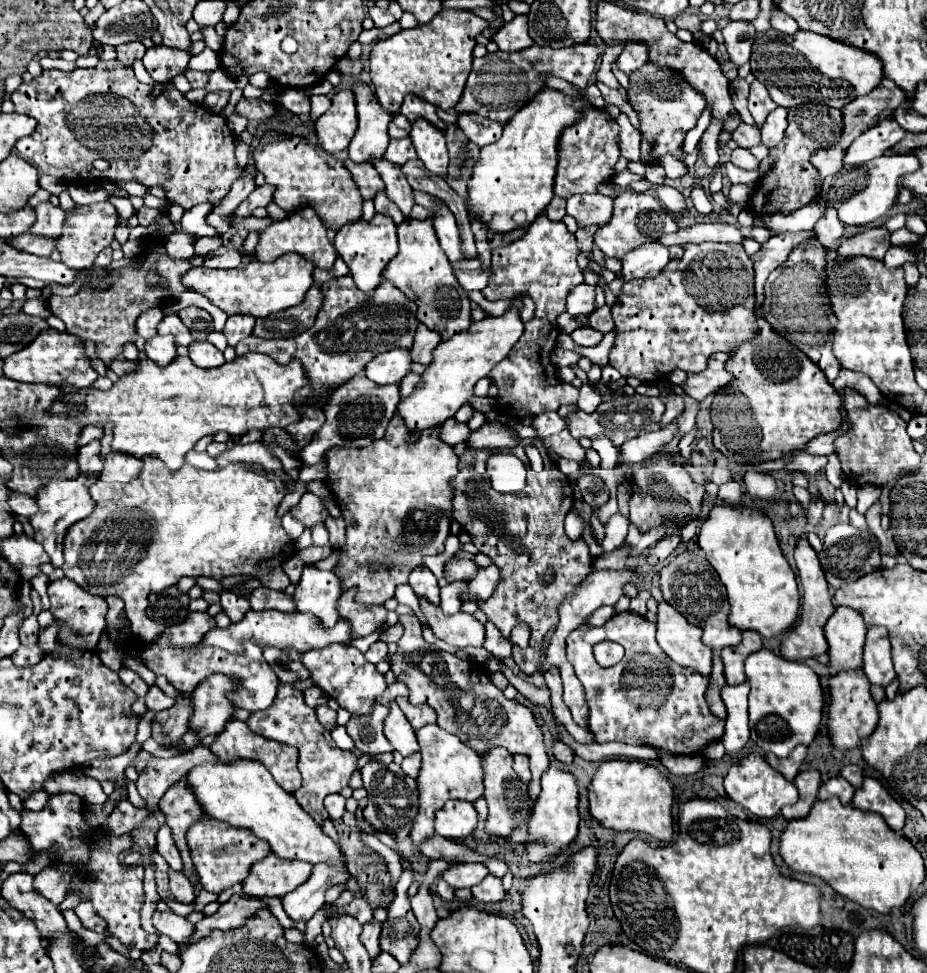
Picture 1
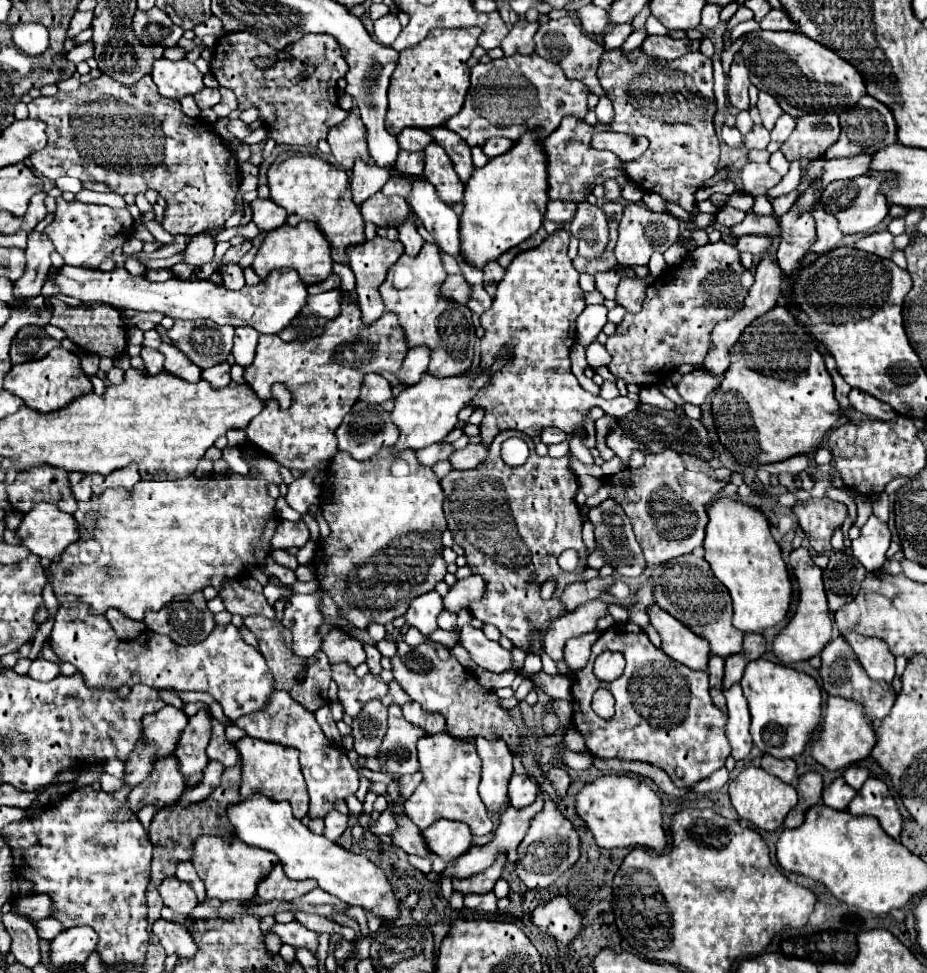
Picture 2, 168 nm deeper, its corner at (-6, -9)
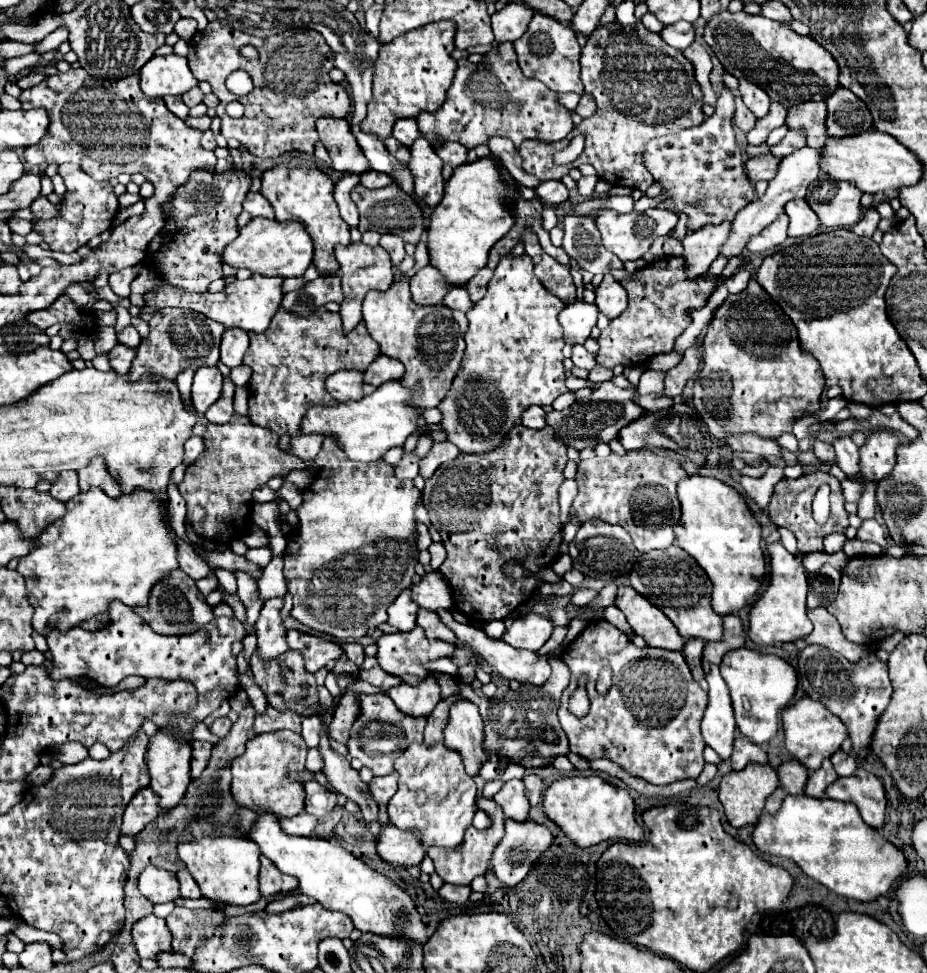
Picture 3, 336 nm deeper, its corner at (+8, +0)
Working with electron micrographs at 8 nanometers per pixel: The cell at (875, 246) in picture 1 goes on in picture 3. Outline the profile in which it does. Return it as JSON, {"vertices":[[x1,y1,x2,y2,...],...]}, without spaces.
{"vertices":[[872,206,872,208,868,208,868,212,862,216,862,220,852,226,852,232,858,234,858,236,864,236,864,238,870,238,872,232,876,230,878,222,880,222,880,214,878,214,876,208]]}

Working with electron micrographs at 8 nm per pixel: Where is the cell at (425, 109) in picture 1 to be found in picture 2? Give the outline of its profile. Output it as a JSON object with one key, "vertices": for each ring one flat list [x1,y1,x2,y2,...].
{"vertices":[[432,127,432,129,426,129,426,131,434,137,434,141,438,145,444,147,444,151,448,153,448,157,454,163,456,173,460,175,460,181,466,183,468,177,474,171,472,157,470,157,470,147,466,145,466,141,462,141,462,137,458,137,458,133,450,131,446,127]]}

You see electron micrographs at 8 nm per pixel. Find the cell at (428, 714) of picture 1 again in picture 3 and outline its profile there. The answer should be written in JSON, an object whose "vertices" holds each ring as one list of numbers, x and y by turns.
{"vertices":[[426,676,420,684,400,684,390,688,390,698,394,704,410,716,428,716,440,702,440,686,434,676]]}

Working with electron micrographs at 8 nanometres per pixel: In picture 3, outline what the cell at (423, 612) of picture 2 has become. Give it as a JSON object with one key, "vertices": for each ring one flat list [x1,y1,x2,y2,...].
{"vertices":[[408,588,388,608,388,624,400,632,410,632,416,626,416,612,418,612,418,606,412,604,410,588]]}

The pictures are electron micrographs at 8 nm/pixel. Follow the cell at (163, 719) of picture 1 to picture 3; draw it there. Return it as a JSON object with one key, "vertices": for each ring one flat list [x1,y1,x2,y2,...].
{"vertices":[[144,788,134,796,132,804,128,804,128,808,124,810,124,822,122,822,120,834,134,836,134,834,142,832,146,824,154,822,156,816,158,816,156,794,150,788]]}

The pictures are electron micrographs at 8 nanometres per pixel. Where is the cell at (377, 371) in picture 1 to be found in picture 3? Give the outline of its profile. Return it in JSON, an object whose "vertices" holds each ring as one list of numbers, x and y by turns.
{"vertices":[[336,372,328,376,326,390,336,400,360,400,362,398,362,372]]}

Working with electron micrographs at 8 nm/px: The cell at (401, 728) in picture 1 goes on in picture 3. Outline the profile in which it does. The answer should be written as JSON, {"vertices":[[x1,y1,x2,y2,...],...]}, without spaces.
{"vertices":[[356,694,360,704,360,714,350,728,348,752,352,758,362,760,366,768,372,770,374,776,388,776,394,768,394,760,408,748,412,742,422,742,422,732,426,726,424,716,408,716,400,712,392,698,386,694]]}

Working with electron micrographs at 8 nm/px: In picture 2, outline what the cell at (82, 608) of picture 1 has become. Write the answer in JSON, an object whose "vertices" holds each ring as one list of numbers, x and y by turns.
{"vertices":[[74,601,58,607,50,637,52,651,62,661,68,661,82,671,88,687,118,689,120,685,134,687,142,683,154,689,172,687,182,691,208,691,232,721,242,715,264,711,270,695,276,691,266,659,258,649,242,641,238,627,234,625,218,625,204,641,194,645,178,645,170,637,154,631,144,631,134,641,122,641,116,637,104,615,94,615,86,603]]}

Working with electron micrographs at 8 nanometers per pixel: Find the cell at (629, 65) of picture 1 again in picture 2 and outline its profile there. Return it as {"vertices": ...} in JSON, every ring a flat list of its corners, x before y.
{"vertices":[[648,35,642,43,642,53,658,59,676,59,686,53,699,51,699,48,700,40,673,39,663,35]]}

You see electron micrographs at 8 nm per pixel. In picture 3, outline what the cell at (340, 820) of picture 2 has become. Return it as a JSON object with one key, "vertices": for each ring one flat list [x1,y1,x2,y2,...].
{"vertices":[[302,812,300,816,294,816,294,818,280,818,278,822,280,822,282,830,292,836,310,836,318,824,318,820,306,812]]}

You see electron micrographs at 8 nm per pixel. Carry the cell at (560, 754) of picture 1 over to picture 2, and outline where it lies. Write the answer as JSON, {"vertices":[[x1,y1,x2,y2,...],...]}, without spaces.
{"vertices":[[552,765,546,773,546,777,554,783,558,795,564,795,568,791,568,785,570,785,570,775,568,775,568,769,562,767,562,765]]}

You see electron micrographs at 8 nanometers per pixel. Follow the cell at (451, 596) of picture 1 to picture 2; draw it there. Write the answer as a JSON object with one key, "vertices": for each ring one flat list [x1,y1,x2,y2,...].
{"vertices":[[444,609,444,611,440,613,440,617,438,617,438,627,440,627,440,629,446,629,446,631,456,629,456,613]]}

